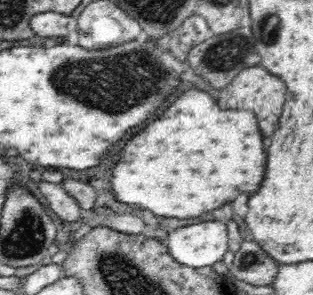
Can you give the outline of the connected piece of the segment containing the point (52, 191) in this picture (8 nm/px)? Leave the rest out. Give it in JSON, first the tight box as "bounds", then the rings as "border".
{"bounds":[38,181,85,223],"border":[[[46,181],[38,182],[40,191],[46,197],[50,209],[56,217],[66,221],[66,223],[74,223],[78,219],[84,218],[85,212],[82,211],[78,202],[66,191],[63,184],[54,184]]]}

